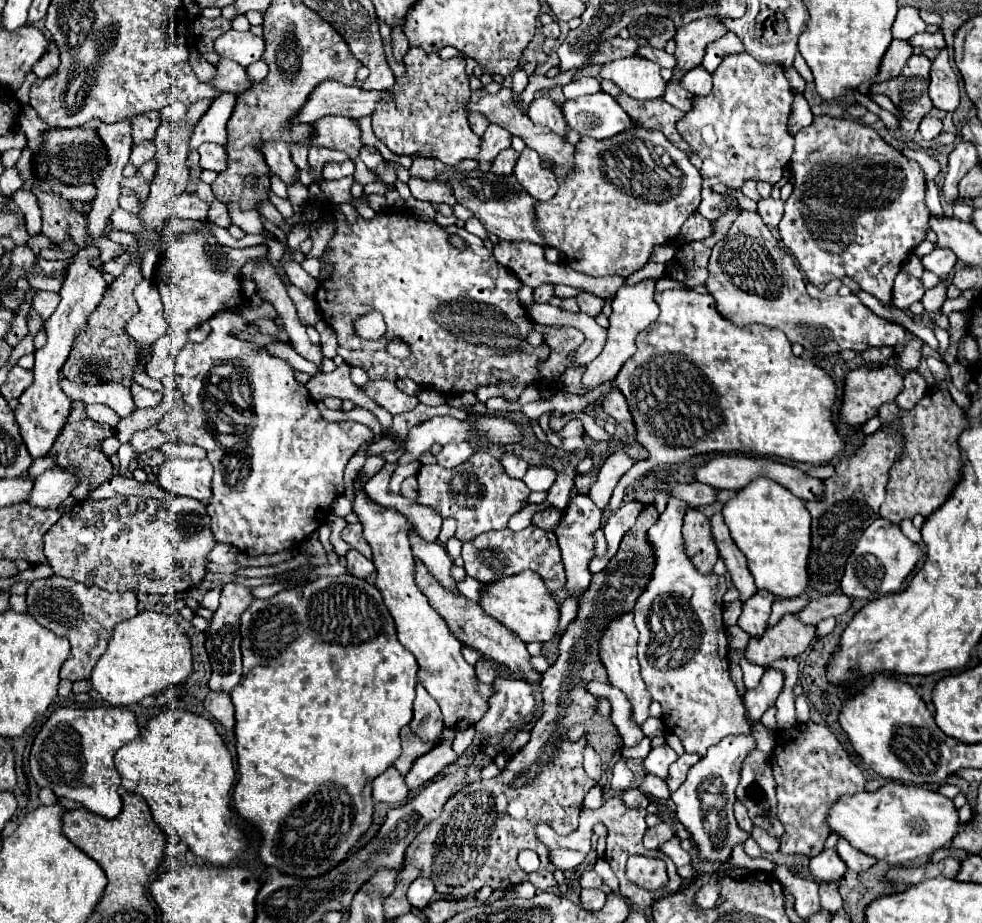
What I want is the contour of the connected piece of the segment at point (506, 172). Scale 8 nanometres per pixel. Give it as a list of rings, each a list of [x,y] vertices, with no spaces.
[[[508,148],[508,150],[500,152],[500,154],[496,156],[496,162],[492,164],[492,172],[498,174],[498,176],[510,176],[518,156],[520,156],[520,154],[518,154],[514,148]]]

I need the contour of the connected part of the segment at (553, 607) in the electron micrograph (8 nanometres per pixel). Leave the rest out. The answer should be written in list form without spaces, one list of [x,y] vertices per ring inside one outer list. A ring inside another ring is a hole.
[[[528,570],[512,578],[500,578],[496,582],[484,584],[480,590],[480,606],[488,616],[506,626],[522,642],[548,642],[556,636],[560,616],[558,604],[554,596],[548,594],[544,582],[540,582],[536,574],[528,574]]]

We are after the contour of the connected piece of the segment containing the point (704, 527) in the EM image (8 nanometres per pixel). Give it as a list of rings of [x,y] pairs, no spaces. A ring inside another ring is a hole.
[[[688,508],[686,516],[684,516],[682,536],[684,536],[684,550],[686,550],[686,556],[690,558],[692,566],[700,574],[710,574],[718,560],[718,550],[716,550],[716,544],[712,542],[708,518],[704,514]]]

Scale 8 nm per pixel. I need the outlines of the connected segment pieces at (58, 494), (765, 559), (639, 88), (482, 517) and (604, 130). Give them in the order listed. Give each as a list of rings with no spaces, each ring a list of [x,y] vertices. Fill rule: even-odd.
[[[52,466],[38,476],[30,494],[30,504],[38,508],[58,508],[70,496],[76,484],[78,480],[72,470]]]
[[[756,478],[742,490],[738,490],[722,508],[724,522],[730,530],[730,538],[746,556],[748,570],[756,580],[758,590],[768,590],[776,598],[794,598],[800,596],[808,588],[808,554],[810,554],[810,514],[800,498],[796,498],[790,490],[784,490],[778,482]]]
[[[636,56],[604,64],[600,68],[600,78],[610,78],[620,86],[622,92],[636,100],[660,98],[666,88],[666,82],[660,76],[660,68],[654,66],[654,62]]]
[[[474,452],[464,464],[460,464],[460,466],[456,466],[452,470],[436,466],[436,464],[422,466],[416,478],[418,478],[418,498],[416,498],[416,502],[436,510],[442,518],[454,518],[458,522],[456,538],[460,542],[468,542],[468,540],[472,540],[478,534],[488,532],[488,530],[504,530],[508,520],[510,520],[510,516],[520,512],[526,506],[526,496],[530,494],[526,484],[522,480],[510,478],[504,472],[504,466],[500,464],[500,460],[490,456],[488,452]]]
[[[606,92],[568,100],[562,106],[562,112],[572,130],[594,140],[612,138],[618,132],[632,128],[632,120],[628,118],[628,114]]]

